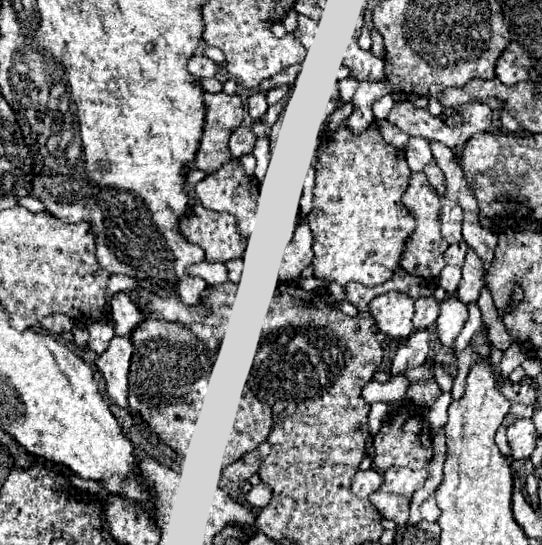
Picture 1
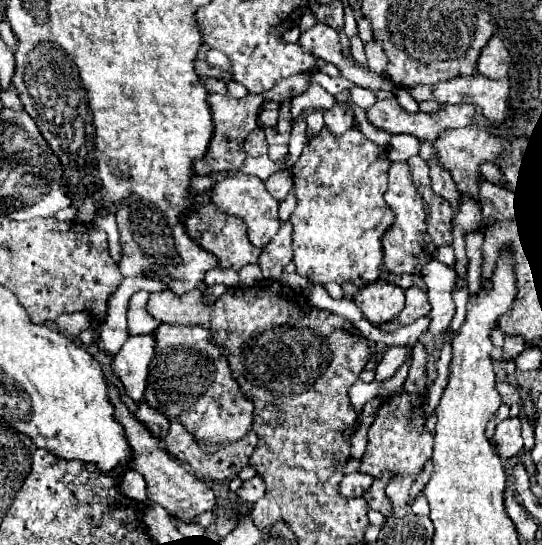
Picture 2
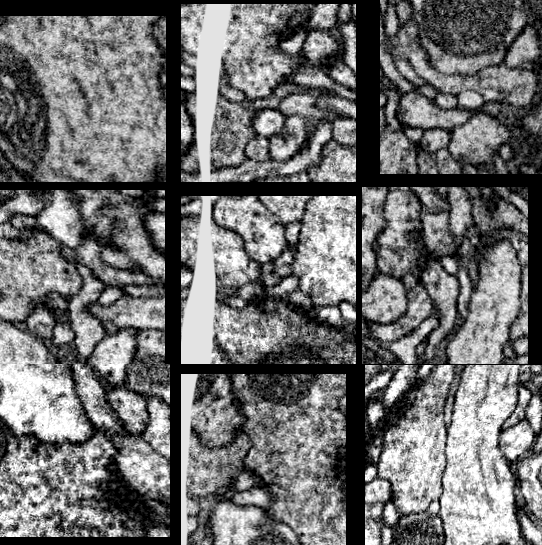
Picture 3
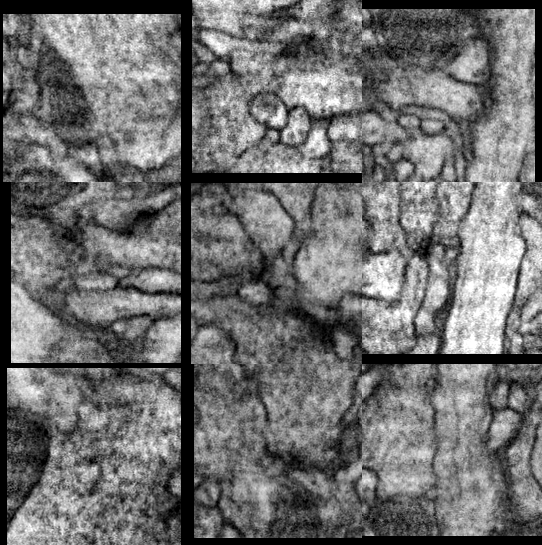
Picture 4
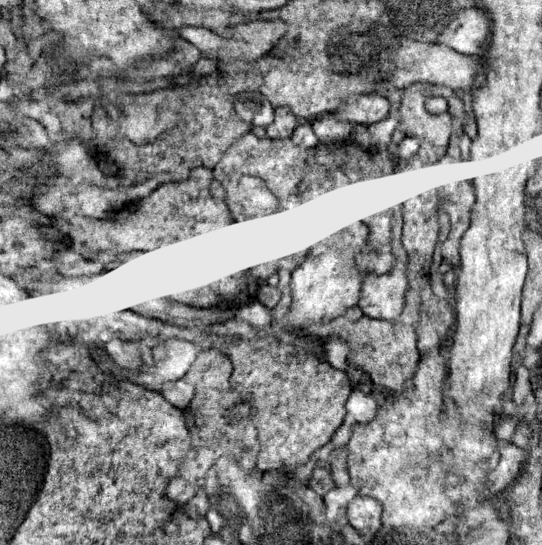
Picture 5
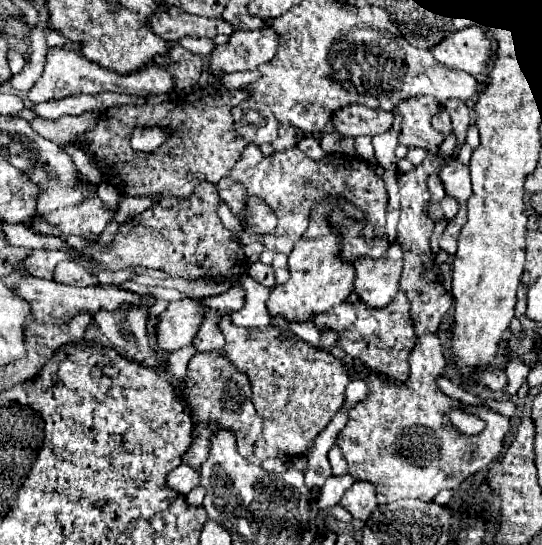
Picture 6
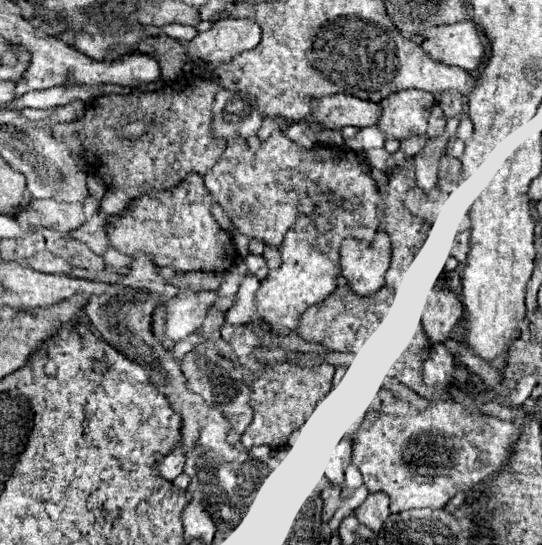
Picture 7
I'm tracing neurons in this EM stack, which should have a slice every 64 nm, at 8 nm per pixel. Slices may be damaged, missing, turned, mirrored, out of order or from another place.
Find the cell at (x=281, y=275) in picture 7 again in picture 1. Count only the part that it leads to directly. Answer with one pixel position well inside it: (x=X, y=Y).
(x=359, y=228)

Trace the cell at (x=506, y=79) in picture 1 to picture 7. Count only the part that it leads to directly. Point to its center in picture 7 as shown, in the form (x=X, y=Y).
(x=456, y=46)

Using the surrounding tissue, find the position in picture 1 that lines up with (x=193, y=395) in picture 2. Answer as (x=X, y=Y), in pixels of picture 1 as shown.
(x=177, y=390)

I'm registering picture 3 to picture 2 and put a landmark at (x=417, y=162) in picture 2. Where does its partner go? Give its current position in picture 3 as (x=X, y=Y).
(x=445, y=154)

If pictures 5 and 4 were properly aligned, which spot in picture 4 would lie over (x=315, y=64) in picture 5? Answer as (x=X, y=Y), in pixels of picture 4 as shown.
(x=328, y=63)

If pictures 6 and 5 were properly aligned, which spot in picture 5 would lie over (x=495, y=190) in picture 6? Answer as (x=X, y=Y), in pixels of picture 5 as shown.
(x=496, y=194)

